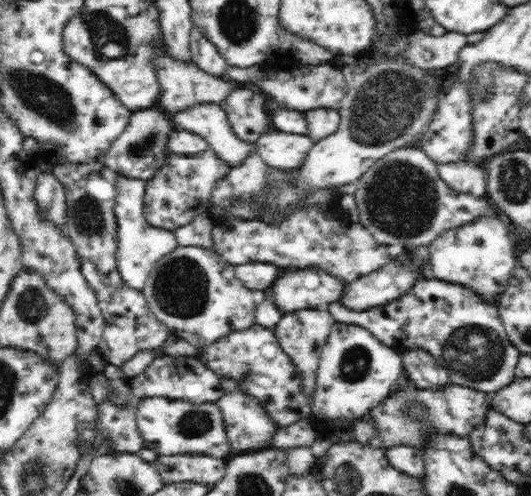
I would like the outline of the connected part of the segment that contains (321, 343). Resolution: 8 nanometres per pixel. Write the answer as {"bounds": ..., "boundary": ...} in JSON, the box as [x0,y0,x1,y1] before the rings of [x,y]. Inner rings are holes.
{"bounds":[272,307,337,400],"boundary":[[[317,307],[314,309],[285,312],[282,318],[272,328],[278,345],[286,353],[286,356],[290,359],[290,365],[294,367],[294,373],[298,375],[300,393],[304,394],[310,400],[315,393],[320,355],[325,346],[328,334],[330,334],[330,328],[336,322],[337,320],[332,316],[332,313],[327,307]]]}

